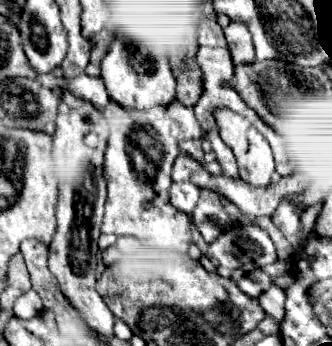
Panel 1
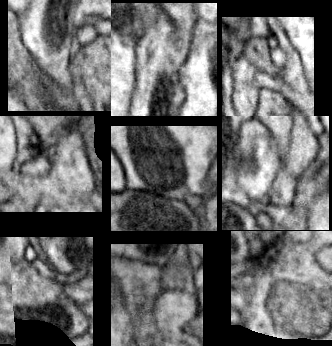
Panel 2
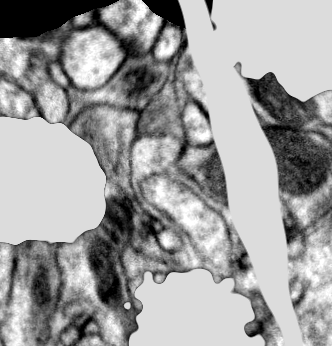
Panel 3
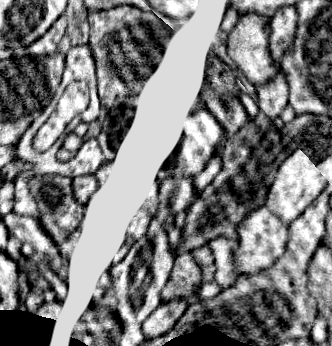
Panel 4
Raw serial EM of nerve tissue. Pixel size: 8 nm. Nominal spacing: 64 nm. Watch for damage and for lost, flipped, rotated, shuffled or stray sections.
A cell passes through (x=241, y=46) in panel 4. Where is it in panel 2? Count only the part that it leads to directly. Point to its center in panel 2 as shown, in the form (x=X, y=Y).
(x=303, y=150)

